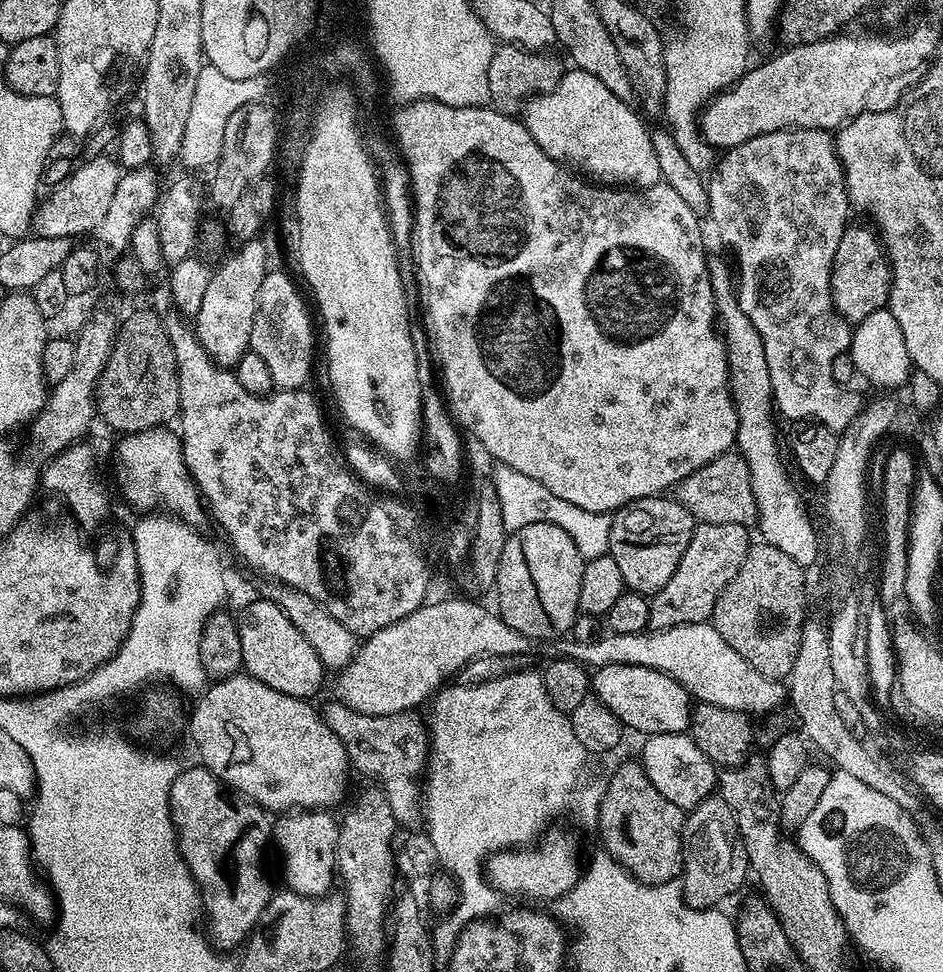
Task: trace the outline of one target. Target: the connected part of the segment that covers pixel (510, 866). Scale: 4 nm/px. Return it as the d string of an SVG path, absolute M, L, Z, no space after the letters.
M549 831L535 846L510 848L493 852L486 861L489 884L501 894L529 896L532 900L559 901L580 881L582 860L576 853L576 844L560 832Z

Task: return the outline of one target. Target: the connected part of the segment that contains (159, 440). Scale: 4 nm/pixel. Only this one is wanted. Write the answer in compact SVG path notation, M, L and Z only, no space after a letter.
M161 426L125 435L116 448L116 480L125 498L134 507L141 508L141 513L163 510L185 524L200 526L204 516L206 520L206 504L184 461L184 446L179 435L168 430Z

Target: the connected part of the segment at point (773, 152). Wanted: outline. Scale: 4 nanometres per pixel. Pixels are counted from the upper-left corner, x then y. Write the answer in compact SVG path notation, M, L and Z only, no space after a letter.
M787 128L781 132L767 132L761 136L755 136L750 138L750 142L742 142L738 146L727 149L719 157L711 176L713 188L708 192L708 212L712 215L712 220L716 223L721 238L732 247L732 252L736 255L737 261L735 260L735 263L738 265L740 305L746 314L746 318L750 318L750 322L754 322L754 330L758 330L758 334L762 338L762 346L766 350L766 366L770 370L772 402L775 411L781 417L784 415L785 421L788 422L810 420L826 426L831 432L837 434L843 432L844 428L850 426L850 422L854 422L854 418L859 414L862 399L860 400L858 393L848 392L852 390L845 390L841 385L836 384L832 373L834 358L845 355L849 351L854 329L853 325L842 319L838 314L838 310L832 301L832 287L830 286L834 254L838 250L838 242L842 238L845 228L850 223L850 217L848 217L848 212L850 213L848 191L844 185L844 171L836 153L836 141L833 133L823 128Z

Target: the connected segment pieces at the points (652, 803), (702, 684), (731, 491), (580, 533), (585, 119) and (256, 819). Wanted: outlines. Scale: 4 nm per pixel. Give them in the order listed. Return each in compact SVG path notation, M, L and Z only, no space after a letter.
M632 760L618 765L608 785L603 785L598 813L600 840L604 843L603 851L614 857L635 880L665 884L684 871L682 830L686 812L654 787L654 782L646 778L643 764Z
M710 622L687 623L686 626L670 627L665 631L645 630L638 634L610 632L590 643L564 638L556 647L561 657L577 660L590 668L642 665L658 669L679 682L699 703L738 710L747 716L783 707L788 698L787 685L783 681L766 678L750 666Z
M729 450L690 474L675 489L675 499L680 501L694 519L702 524L734 522L745 526L757 523L754 490L750 486L750 470L739 451Z
M496 464L493 467L490 482L496 491L498 502L502 506L502 522L509 532L517 532L522 526L530 526L534 522L550 522L562 526L574 538L574 542L588 554L607 556L610 546L610 526L612 516L606 512L591 512L582 510L582 506L574 506L558 498L558 494L550 494L542 482L534 482L526 478L526 474L518 474L505 464Z
M579 70L565 71L554 90L544 92L541 96L533 96L528 101L522 112L522 122L530 130L534 142L542 146L550 159L573 169L581 168L576 170L601 185L631 186L633 189L643 190L661 183L660 156L656 153L656 144L652 141L647 126L643 124L645 121L641 113L631 103L618 98L594 74Z
M185 767L174 778L170 790L172 820L176 823L180 852L192 871L196 885L200 887L207 935L217 947L232 946L239 949L252 935L274 895L272 880L264 869L264 851L270 848L274 840L274 820L259 804L229 790L209 768L195 767Z

